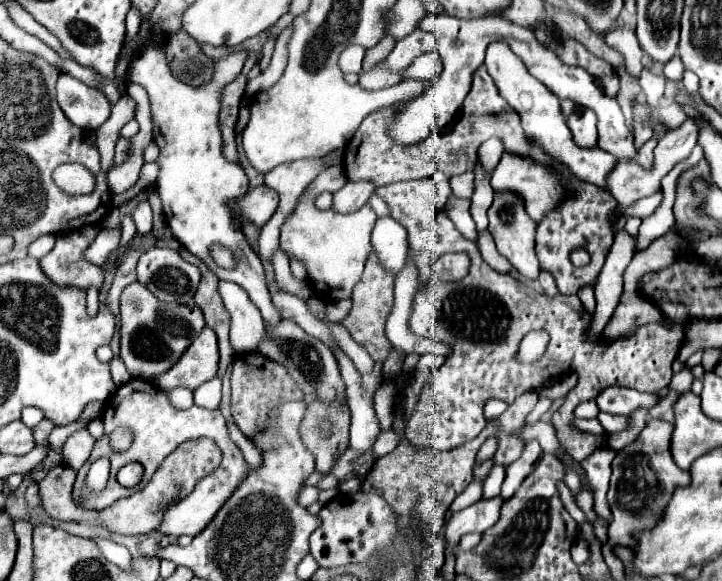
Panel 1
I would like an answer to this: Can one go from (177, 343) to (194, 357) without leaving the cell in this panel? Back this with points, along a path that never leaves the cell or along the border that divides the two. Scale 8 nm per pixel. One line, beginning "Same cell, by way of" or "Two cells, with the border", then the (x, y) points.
Two cells, with the border (155, 376), (163, 375), (166, 371), (169, 371), (180, 360), (180, 357), (192, 345), (192, 341), (197, 337), (197, 334), (202, 332), (205, 326)

